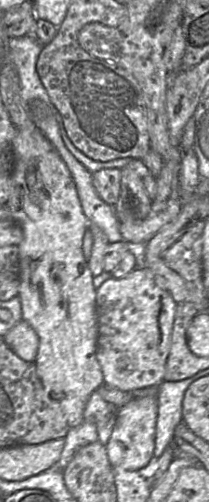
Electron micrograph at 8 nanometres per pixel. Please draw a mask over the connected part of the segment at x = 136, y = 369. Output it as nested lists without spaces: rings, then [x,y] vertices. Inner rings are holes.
[[[145,266],[123,278],[111,277],[96,289],[96,355],[106,384],[131,393],[164,381],[176,307],[171,294],[156,284],[153,272]]]

